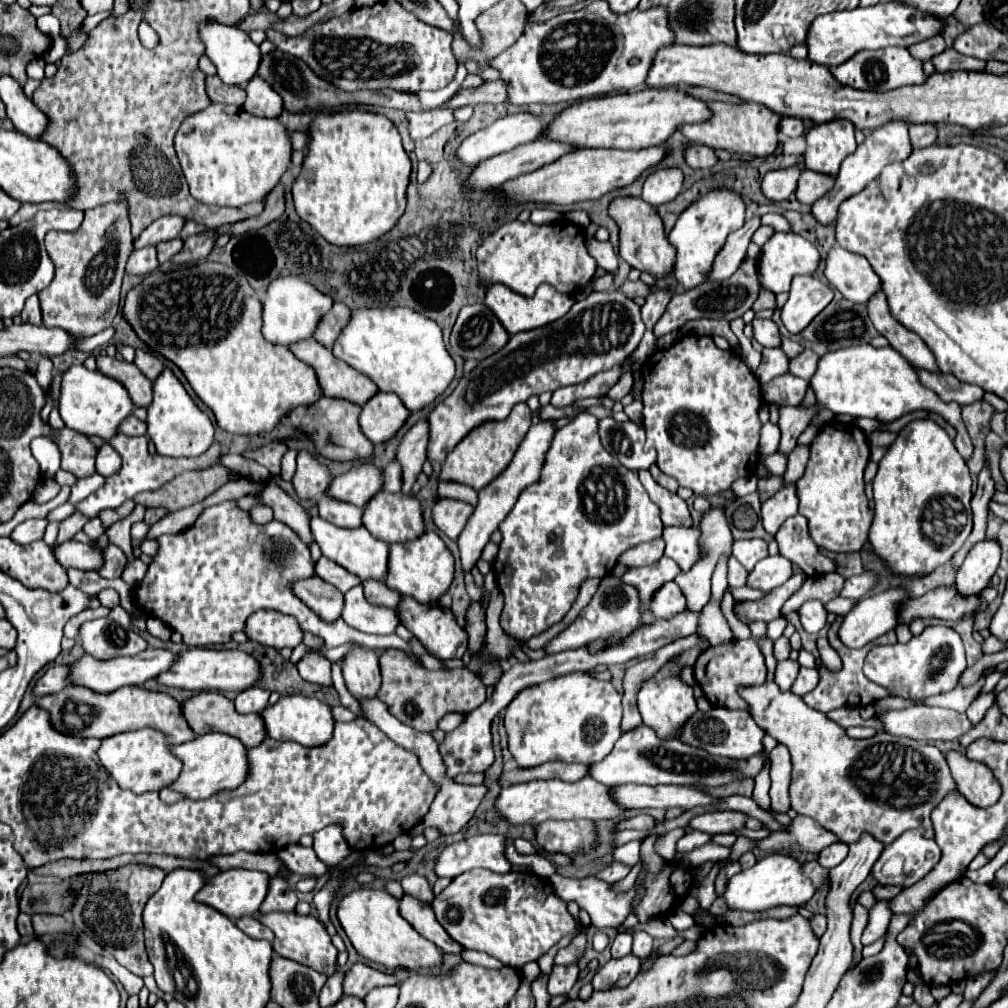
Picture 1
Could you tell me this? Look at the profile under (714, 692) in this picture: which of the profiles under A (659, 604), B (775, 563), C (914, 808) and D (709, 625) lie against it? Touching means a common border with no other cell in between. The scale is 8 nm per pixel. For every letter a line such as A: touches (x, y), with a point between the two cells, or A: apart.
A: apart
B: apart
C: touches (746, 687)
D: touches (721, 644)

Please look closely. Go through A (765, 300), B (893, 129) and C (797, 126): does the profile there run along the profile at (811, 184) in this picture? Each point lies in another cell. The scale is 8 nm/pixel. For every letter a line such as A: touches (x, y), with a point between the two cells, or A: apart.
A: apart
B: touches (824, 194)
C: apart

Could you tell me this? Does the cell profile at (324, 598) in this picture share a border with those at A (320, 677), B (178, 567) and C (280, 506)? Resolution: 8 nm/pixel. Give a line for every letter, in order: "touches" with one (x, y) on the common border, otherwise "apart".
A: apart
B: touches (305, 604)
C: apart

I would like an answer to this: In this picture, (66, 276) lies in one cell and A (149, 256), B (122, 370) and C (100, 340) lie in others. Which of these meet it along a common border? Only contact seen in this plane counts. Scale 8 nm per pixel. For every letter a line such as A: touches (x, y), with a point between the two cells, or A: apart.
A: touches (127, 259)
B: apart
C: touches (95, 334)

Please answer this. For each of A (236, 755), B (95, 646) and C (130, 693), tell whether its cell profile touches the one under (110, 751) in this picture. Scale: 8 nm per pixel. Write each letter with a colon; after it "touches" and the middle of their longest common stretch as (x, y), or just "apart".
A: touches (181, 768)
B: apart
C: touches (143, 728)

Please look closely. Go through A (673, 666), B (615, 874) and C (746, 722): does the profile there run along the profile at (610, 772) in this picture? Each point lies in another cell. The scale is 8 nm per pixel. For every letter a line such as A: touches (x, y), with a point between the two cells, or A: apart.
A: touches (656, 732)
B: apart
C: touches (716, 755)

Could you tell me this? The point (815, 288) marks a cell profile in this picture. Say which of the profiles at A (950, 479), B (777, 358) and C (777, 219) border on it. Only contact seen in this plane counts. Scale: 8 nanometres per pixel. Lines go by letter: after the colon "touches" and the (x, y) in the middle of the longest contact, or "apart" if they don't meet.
A: apart
B: apart
C: apart

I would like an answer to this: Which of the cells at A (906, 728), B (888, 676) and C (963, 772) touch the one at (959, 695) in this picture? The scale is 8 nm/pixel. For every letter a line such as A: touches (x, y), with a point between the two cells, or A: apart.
A: touches (944, 708)
B: touches (937, 694)
C: apart

